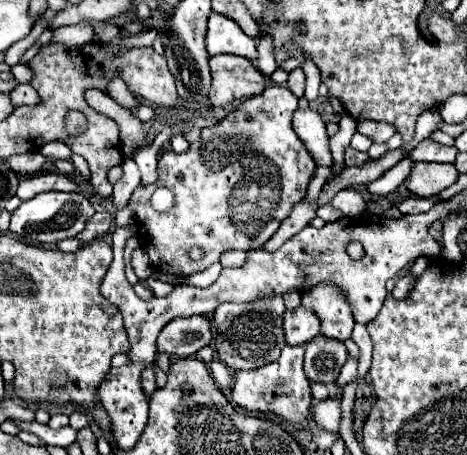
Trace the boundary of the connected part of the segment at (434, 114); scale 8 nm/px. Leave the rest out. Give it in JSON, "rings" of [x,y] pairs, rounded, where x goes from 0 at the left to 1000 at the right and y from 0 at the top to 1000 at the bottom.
{"rings":[[[929,240],[929,244],[912,244],[908,253],[895,257],[895,270],[891,270],[895,284],[891,284],[891,301],[887,301],[887,310],[874,314],[874,319],[865,319],[865,323],[869,323],[869,327],[891,323],[904,305],[912,305],[925,288],[934,288],[942,270],[946,270],[946,257],[942,257],[942,244],[938,244],[938,240]]]}

